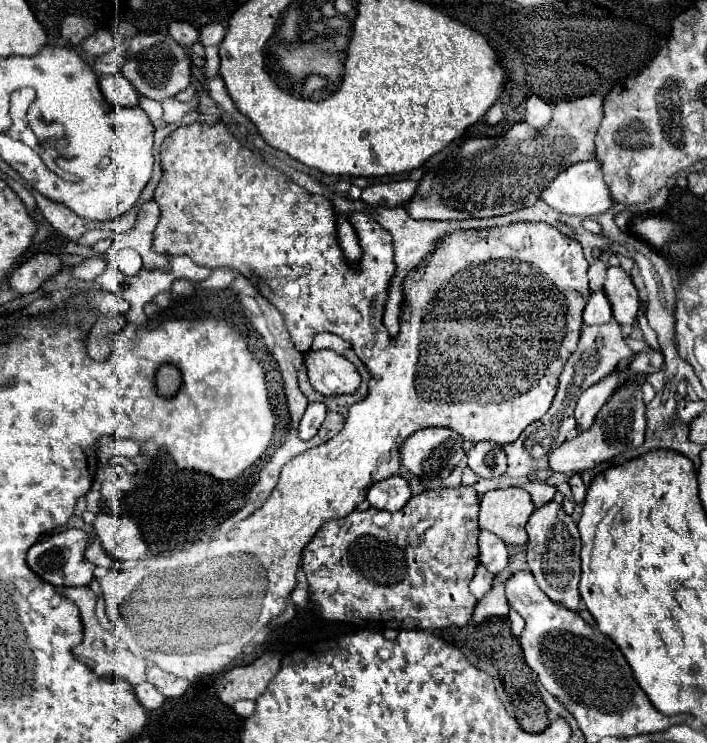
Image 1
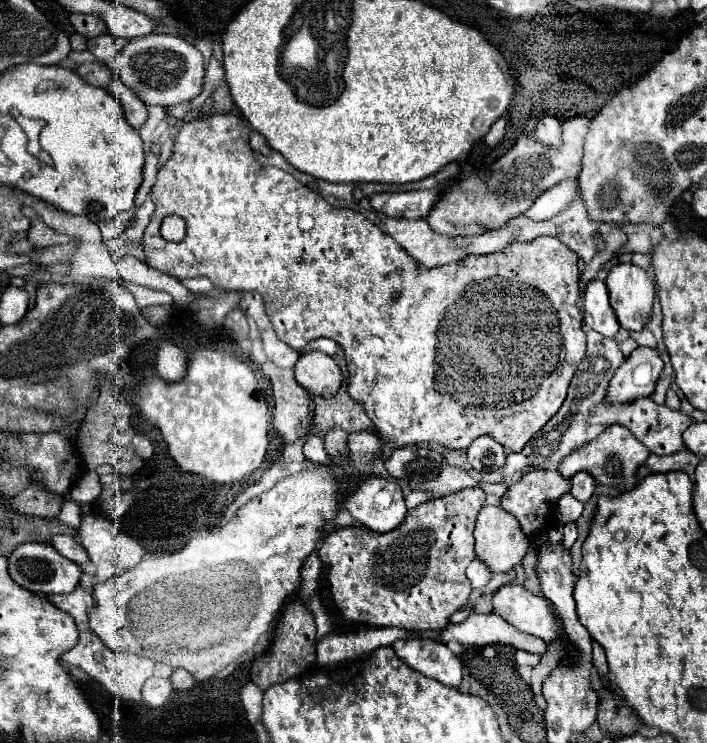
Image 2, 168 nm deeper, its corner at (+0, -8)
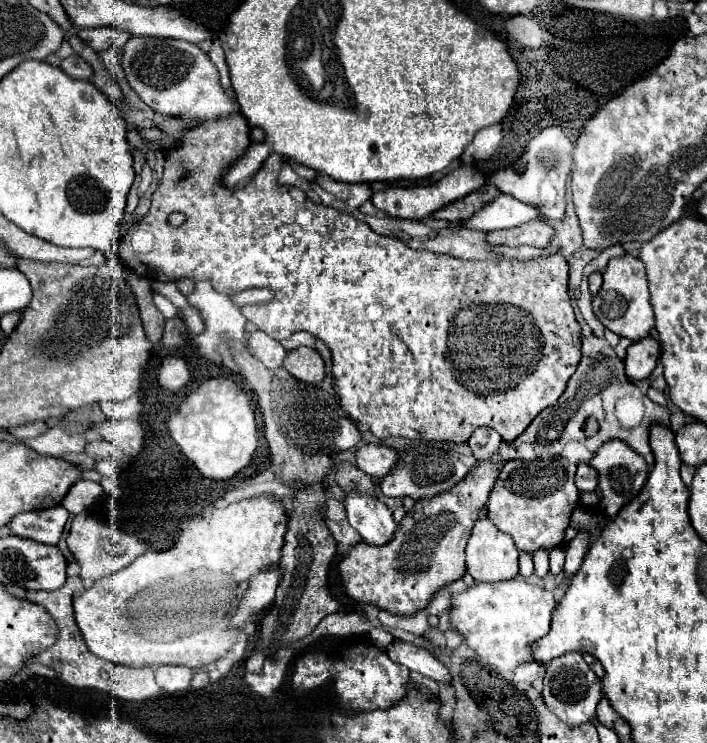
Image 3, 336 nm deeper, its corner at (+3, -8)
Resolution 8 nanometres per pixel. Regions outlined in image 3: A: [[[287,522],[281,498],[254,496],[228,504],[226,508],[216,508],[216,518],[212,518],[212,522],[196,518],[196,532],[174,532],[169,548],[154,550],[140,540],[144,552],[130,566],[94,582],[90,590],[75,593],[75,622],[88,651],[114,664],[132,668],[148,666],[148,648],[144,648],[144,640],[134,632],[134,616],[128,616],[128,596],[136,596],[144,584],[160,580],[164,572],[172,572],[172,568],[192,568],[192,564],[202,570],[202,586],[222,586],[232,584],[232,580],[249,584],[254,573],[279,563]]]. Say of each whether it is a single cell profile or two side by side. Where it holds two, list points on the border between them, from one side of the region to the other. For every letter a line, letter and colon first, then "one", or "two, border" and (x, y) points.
A: one

